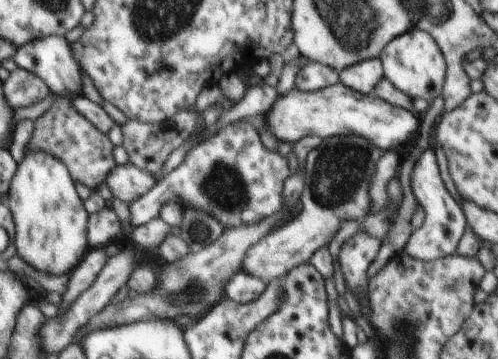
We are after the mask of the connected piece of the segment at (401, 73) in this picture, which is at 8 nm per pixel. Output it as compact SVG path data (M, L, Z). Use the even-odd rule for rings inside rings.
M414 28L395 37L384 47L379 58L385 79L413 99L422 97L431 103L441 95L447 74L447 63L437 41L431 36L431 31Z

